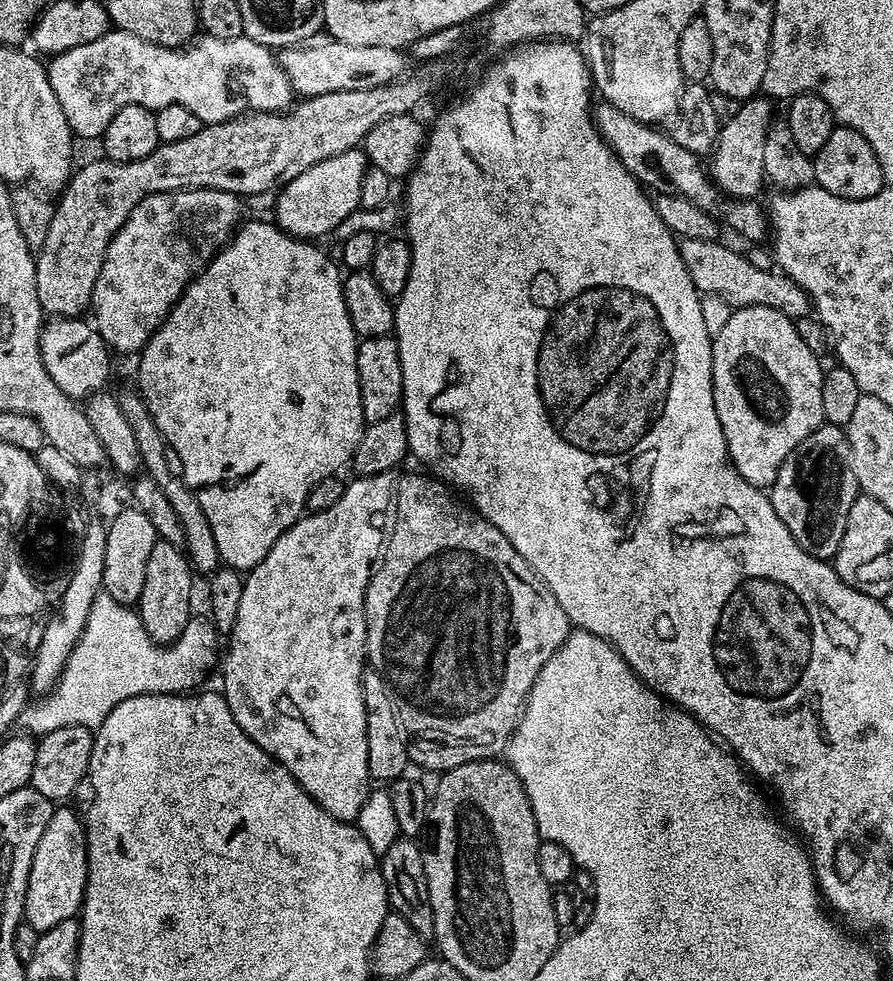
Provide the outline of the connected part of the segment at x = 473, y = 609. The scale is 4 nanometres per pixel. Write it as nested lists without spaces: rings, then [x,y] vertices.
[[[408,472],[396,484],[396,521],[392,524],[392,533],[387,533],[382,555],[371,573],[364,595],[364,617],[368,631],[366,660],[388,685],[396,706],[396,715],[400,717],[401,725],[406,726],[409,733],[442,732],[452,740],[468,740],[468,744],[409,743],[408,758],[413,765],[421,764],[424,768],[447,770],[462,766],[467,760],[491,757],[492,748],[501,749],[507,745],[520,722],[520,713],[528,702],[528,695],[542,666],[546,666],[548,659],[564,645],[570,631],[570,621],[562,606],[558,606],[558,598],[554,598],[551,590],[540,581],[539,574],[528,565],[526,558],[522,558],[522,554],[518,554],[518,550],[510,546],[506,534],[502,534],[498,526],[494,526],[482,513],[476,511],[471,503],[463,499],[460,501],[456,497],[459,495],[443,480],[420,472]]]

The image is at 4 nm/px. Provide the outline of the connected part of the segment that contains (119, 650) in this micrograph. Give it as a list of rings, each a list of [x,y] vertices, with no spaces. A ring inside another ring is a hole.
[[[105,594],[98,595],[94,598],[94,606],[90,606],[90,618],[86,618],[86,626],[82,630],[82,634],[78,638],[78,642],[74,646],[74,650],[70,654],[70,658],[66,662],[66,666],[62,670],[59,680],[56,682],[54,691],[51,694],[43,697],[44,704],[36,704],[36,702],[29,703],[27,708],[22,710],[22,714],[18,714],[16,724],[19,725],[27,735],[33,738],[39,738],[50,734],[50,730],[58,730],[62,726],[86,726],[93,730],[99,728],[102,722],[106,722],[106,718],[110,714],[110,710],[114,710],[114,706],[118,706],[118,702],[126,702],[126,698],[134,698],[142,694],[162,694],[163,692],[170,692],[173,694],[188,694],[193,690],[199,689],[200,684],[204,680],[204,675],[211,670],[212,667],[217,667],[218,652],[216,656],[216,639],[218,633],[216,627],[212,624],[211,619],[203,618],[204,620],[196,620],[197,618],[189,619],[186,630],[182,630],[182,634],[172,644],[155,644],[150,638],[150,634],[146,634],[146,630],[142,626],[139,615],[129,605],[120,604],[114,598]]]

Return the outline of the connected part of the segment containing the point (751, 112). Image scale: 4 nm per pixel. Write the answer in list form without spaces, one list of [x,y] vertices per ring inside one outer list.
[[[758,94],[743,101],[738,113],[721,125],[720,136],[710,156],[710,174],[716,186],[729,197],[756,198],[766,187],[763,170],[766,134],[774,122],[770,104],[767,97]]]

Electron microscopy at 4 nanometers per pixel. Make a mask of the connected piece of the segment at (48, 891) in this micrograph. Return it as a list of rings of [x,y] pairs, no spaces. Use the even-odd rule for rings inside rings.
[[[60,806],[52,813],[42,838],[34,850],[24,895],[23,923],[39,933],[58,926],[58,922],[73,919],[84,902],[84,887],[88,881],[88,839],[84,836],[84,821],[70,809]]]

